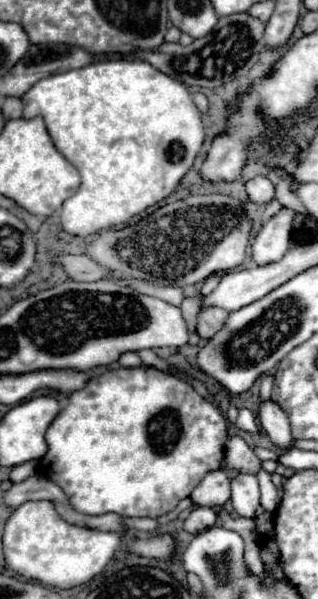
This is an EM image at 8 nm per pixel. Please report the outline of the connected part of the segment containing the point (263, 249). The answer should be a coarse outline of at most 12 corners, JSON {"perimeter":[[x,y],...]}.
{"perimeter":[[283,208],[263,224],[251,246],[257,266],[285,256],[293,210]]}

